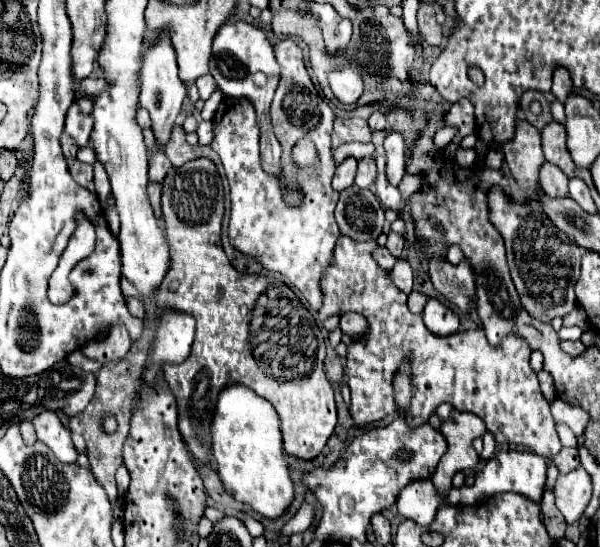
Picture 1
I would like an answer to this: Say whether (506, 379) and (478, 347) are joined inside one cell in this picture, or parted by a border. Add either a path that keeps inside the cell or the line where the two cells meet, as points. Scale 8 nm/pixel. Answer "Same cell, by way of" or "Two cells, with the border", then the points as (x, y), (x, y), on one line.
Same cell, by way of (494, 364)

